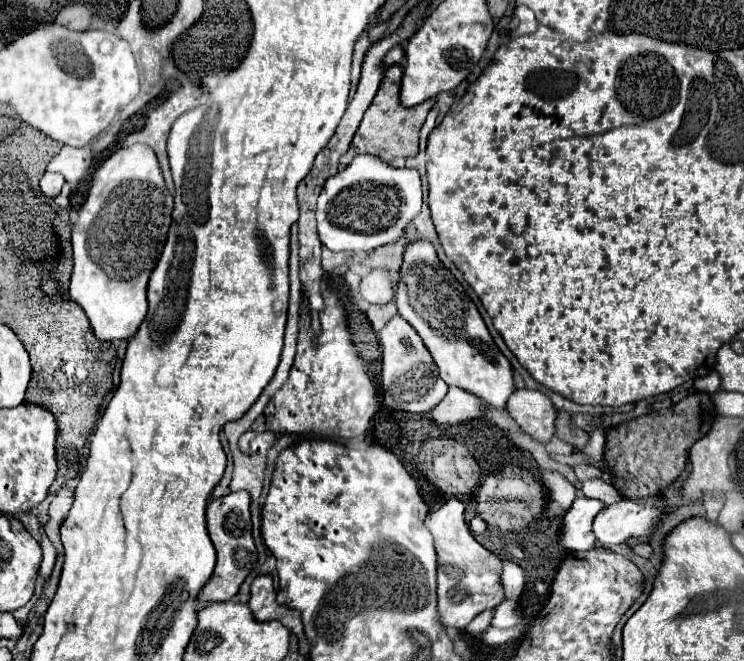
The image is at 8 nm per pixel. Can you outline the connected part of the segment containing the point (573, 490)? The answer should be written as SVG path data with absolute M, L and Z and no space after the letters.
M545 469L541 473L541 483L545 485L549 505L545 507L547 515L565 515L565 511L571 507L571 503L577 497L577 487L569 483L561 473Z

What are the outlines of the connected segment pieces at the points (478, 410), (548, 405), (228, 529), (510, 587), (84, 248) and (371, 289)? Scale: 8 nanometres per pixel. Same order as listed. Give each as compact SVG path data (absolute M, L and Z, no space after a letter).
M449 387L445 399L437 407L433 407L427 417L435 425L445 427L445 425L459 425L471 419L481 419L485 417L485 409L487 405L479 397L473 397L465 389Z
M517 389L507 401L507 411L517 425L539 443L549 443L555 435L557 409L541 391Z
M237 491L229 493L225 497L213 499L207 505L207 531L209 537L217 549L217 565L213 571L213 577L203 585L201 595L197 601L215 603L215 601L229 601L245 581L245 577L251 573L251 569L257 563L257 549L251 537L251 515L249 515L249 493Z
M505 561L501 577L503 577L503 585L505 585L505 597L513 599L513 601L519 601L519 597L523 593L523 587L525 587L525 577L523 577L521 567L517 563Z
M131 145L115 151L91 179L89 195L79 209L79 217L73 223L73 275L69 283L69 295L83 307L91 321L91 329L101 341L129 339L137 333L147 315L147 281L155 269L163 251L167 231L171 225L173 197L165 187L165 179L155 157L155 151L147 145Z
M373 269L369 275L361 279L361 297L367 303L387 305L393 301L393 287L389 281L389 273L383 269Z

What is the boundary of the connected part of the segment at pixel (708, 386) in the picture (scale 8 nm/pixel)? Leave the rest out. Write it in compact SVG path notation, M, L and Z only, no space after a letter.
M713 371L713 373L709 373L709 375L705 375L705 377L701 377L701 379L695 379L695 389L697 391L703 391L703 393L717 393L719 389L721 389L721 379L719 379L719 375L717 375L717 371Z

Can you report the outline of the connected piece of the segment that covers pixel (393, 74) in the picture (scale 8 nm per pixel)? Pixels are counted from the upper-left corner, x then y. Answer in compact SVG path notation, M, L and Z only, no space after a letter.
M391 65L387 67L379 91L373 99L373 103L369 105L355 137L353 143L349 147L349 151L341 157L341 165L347 167L355 155L359 153L367 153L367 155L377 155L381 161L385 163L393 163L393 159L397 157L415 157L417 155L417 145L419 145L419 129L425 123L425 117L429 113L429 109L435 105L435 99L429 99L417 107L403 107L399 103L399 85L401 85L401 75L403 75L403 67L401 65Z

